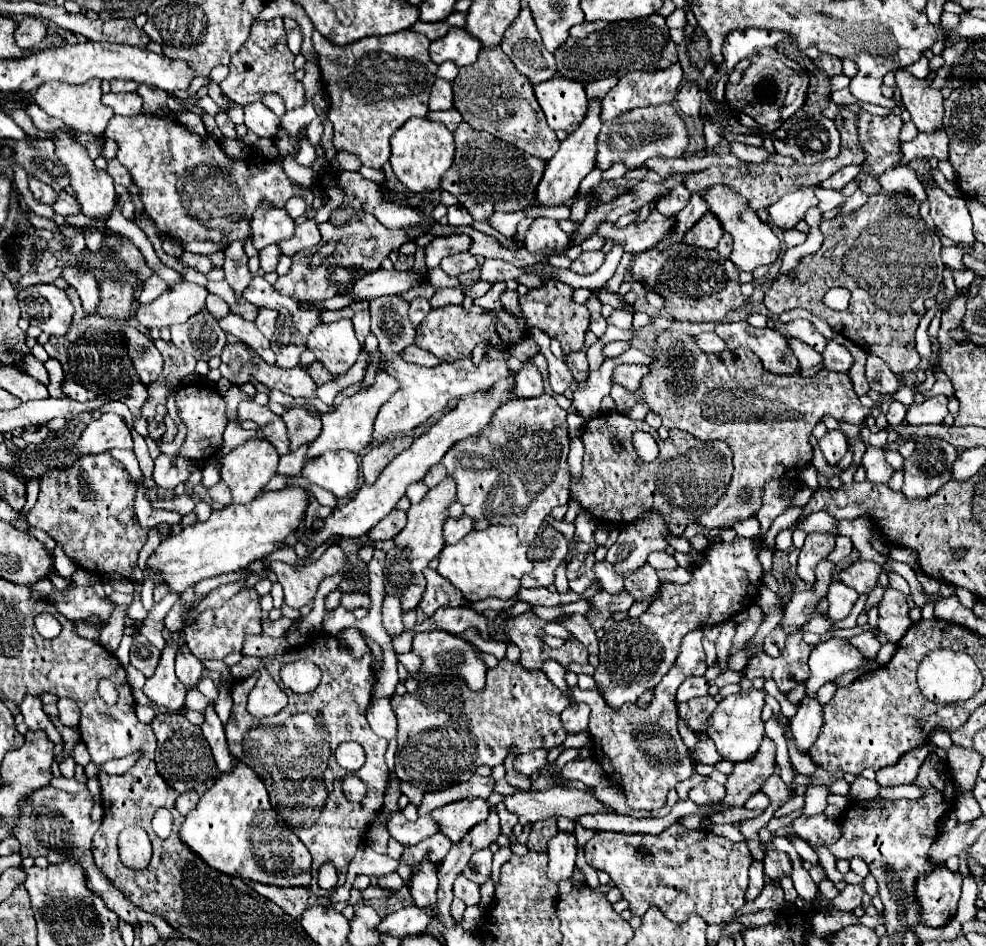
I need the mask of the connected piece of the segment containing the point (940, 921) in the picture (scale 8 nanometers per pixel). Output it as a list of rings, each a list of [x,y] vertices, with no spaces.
[[[935,868],[929,876],[919,876],[915,884],[921,920],[925,926],[945,926],[957,912],[961,896],[961,876],[949,868]]]

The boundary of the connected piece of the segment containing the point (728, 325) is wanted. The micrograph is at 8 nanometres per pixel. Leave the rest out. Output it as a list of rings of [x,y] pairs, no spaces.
[[[721,322],[715,326],[715,332],[723,338],[725,346],[729,350],[738,348],[751,348],[751,350],[761,359],[763,367],[775,374],[795,374],[799,370],[799,362],[793,356],[791,348],[787,346],[787,338],[781,336],[773,328],[755,328],[749,322]]]

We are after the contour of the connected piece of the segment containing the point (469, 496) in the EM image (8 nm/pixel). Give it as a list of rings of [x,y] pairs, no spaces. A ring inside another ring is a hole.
[[[549,394],[505,402],[495,410],[491,424],[483,432],[449,448],[423,482],[433,488],[443,476],[451,476],[457,484],[457,502],[463,504],[469,518],[515,526],[519,538],[531,542],[543,518],[555,506],[569,502],[569,430],[565,416],[567,412]]]

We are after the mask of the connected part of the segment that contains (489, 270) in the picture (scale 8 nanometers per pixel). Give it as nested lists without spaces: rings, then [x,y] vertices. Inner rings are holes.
[[[485,260],[481,268],[481,280],[495,284],[499,280],[507,282],[511,278],[519,278],[523,274],[523,268],[515,268],[511,262],[505,260]]]

